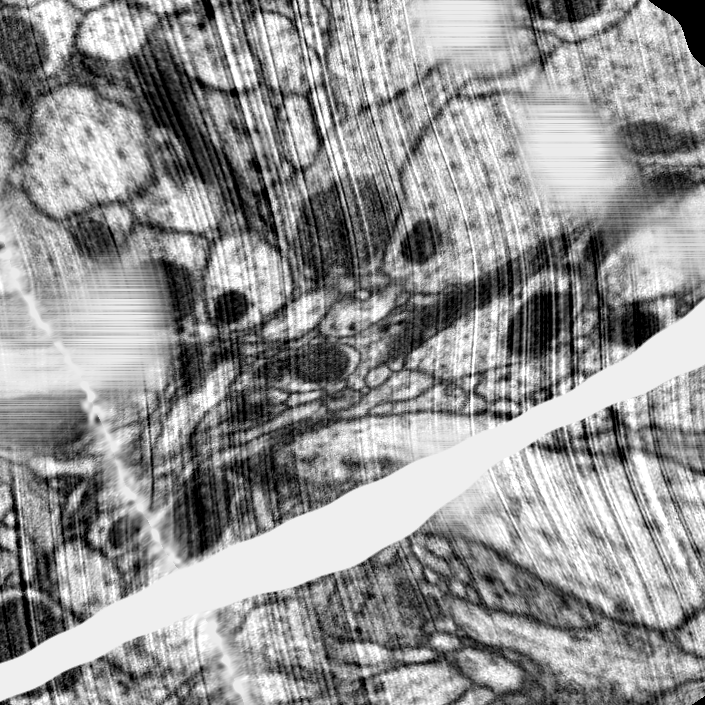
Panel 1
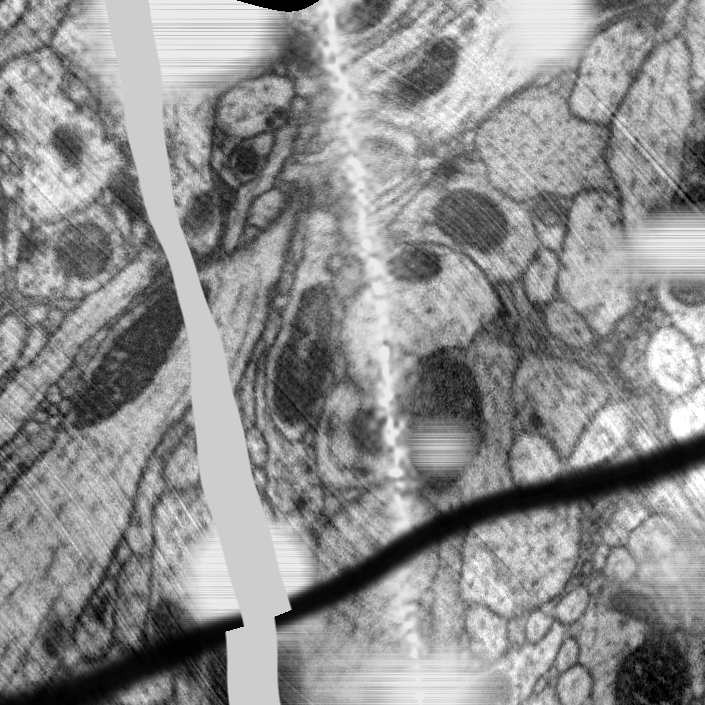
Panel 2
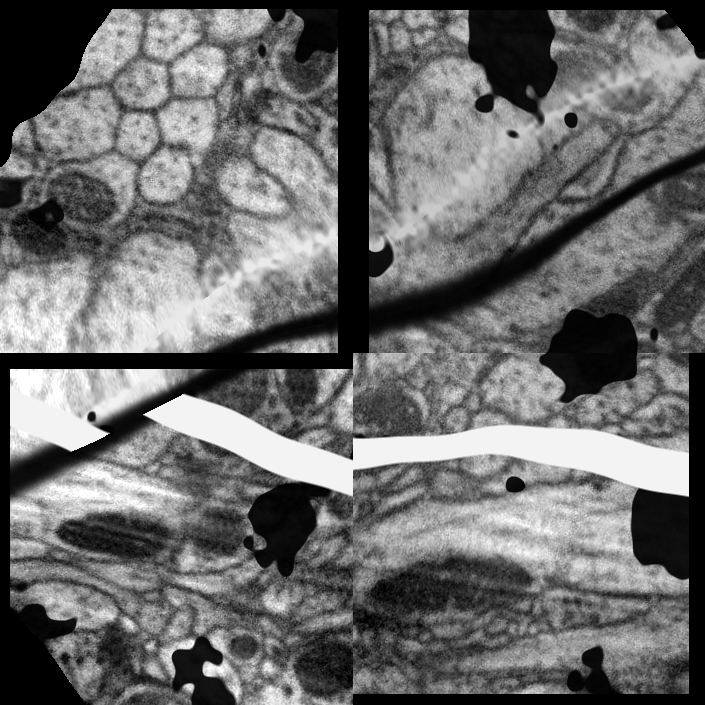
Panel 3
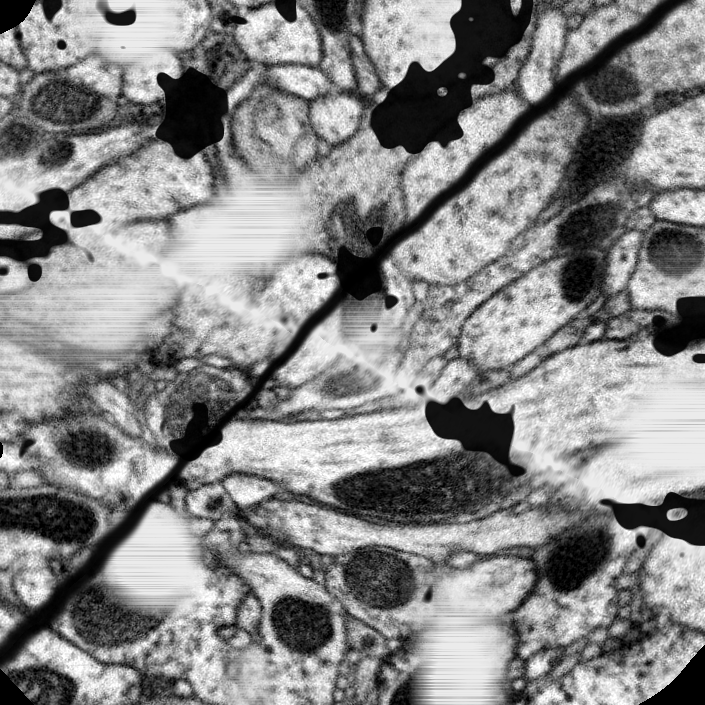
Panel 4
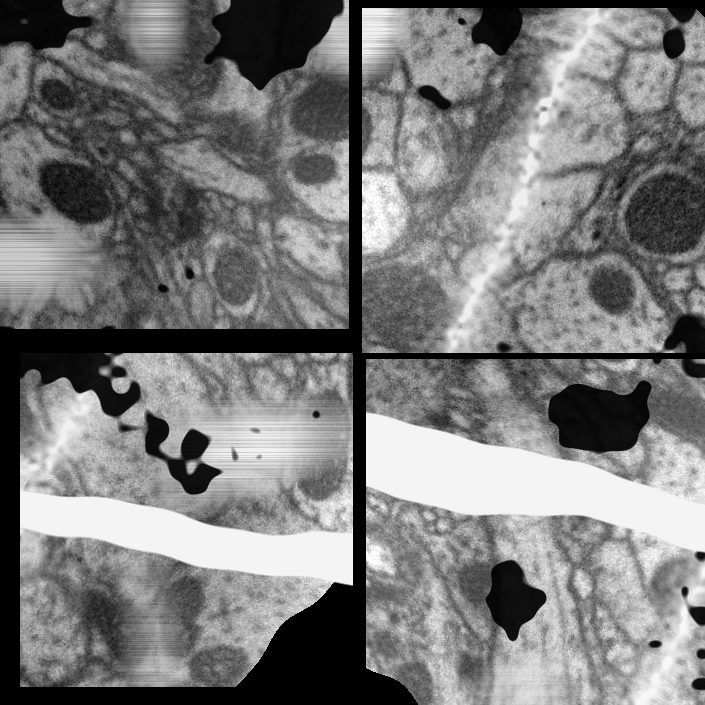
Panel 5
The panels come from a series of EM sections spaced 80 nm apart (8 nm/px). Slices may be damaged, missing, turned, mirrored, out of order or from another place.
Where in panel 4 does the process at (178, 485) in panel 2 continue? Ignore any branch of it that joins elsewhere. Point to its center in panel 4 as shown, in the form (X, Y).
(456, 376)

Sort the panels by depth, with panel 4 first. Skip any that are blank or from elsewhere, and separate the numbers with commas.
4, 2, 3, 1, 5

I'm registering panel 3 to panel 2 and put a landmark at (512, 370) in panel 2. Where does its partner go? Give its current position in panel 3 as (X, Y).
(310, 306)

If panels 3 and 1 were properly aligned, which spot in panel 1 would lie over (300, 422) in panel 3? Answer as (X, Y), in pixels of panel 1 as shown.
(220, 340)

